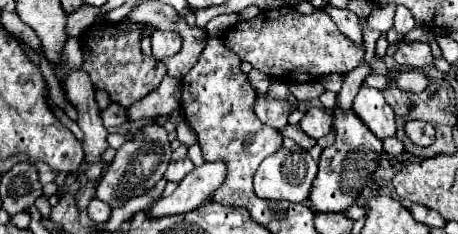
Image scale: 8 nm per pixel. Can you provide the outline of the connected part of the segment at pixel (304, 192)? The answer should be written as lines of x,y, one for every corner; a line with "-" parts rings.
294,146
294,148
280,148
276,154
268,156
254,174
254,192
262,200
288,200
292,204
302,204
312,188
312,182
316,178
318,164
308,154
308,150

